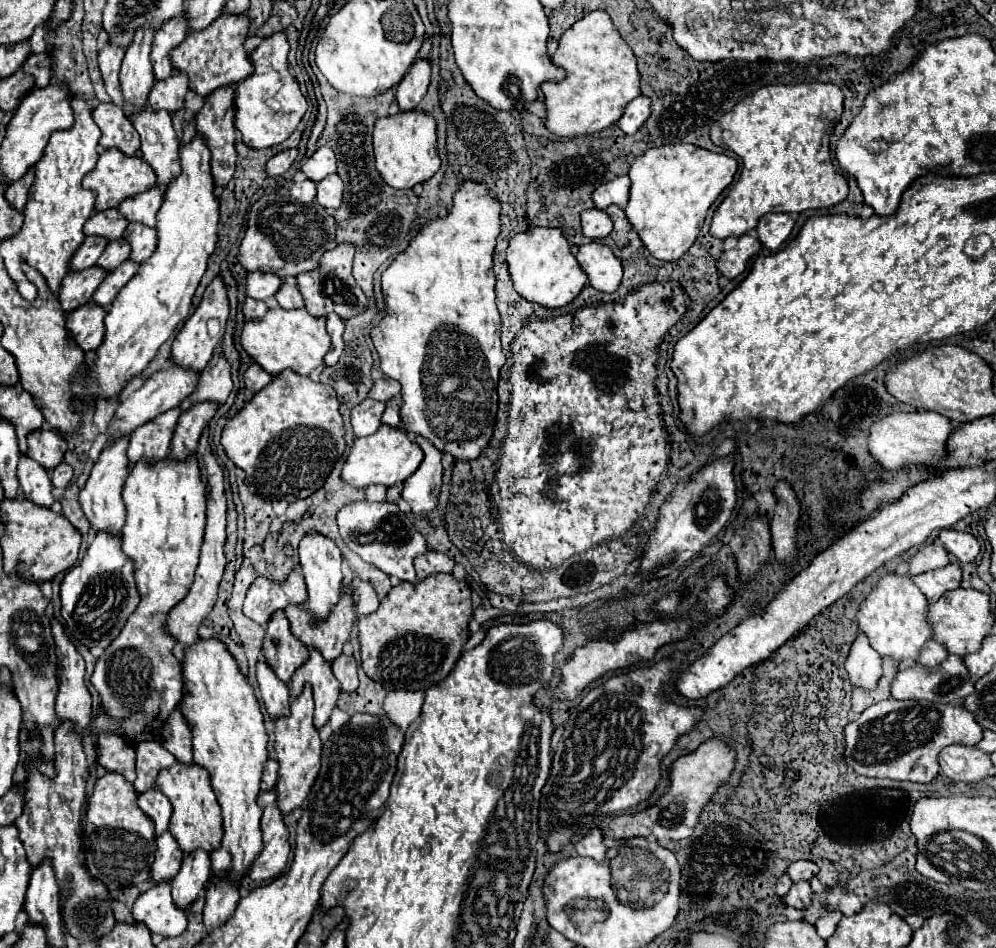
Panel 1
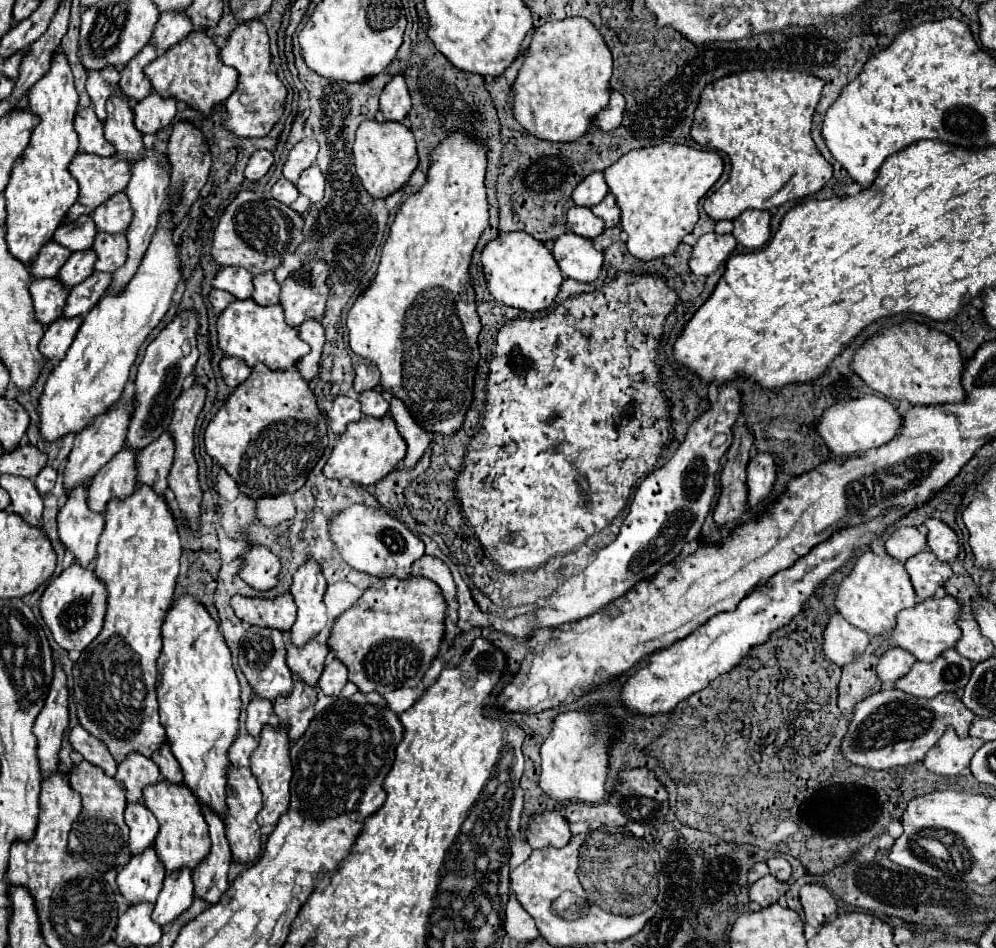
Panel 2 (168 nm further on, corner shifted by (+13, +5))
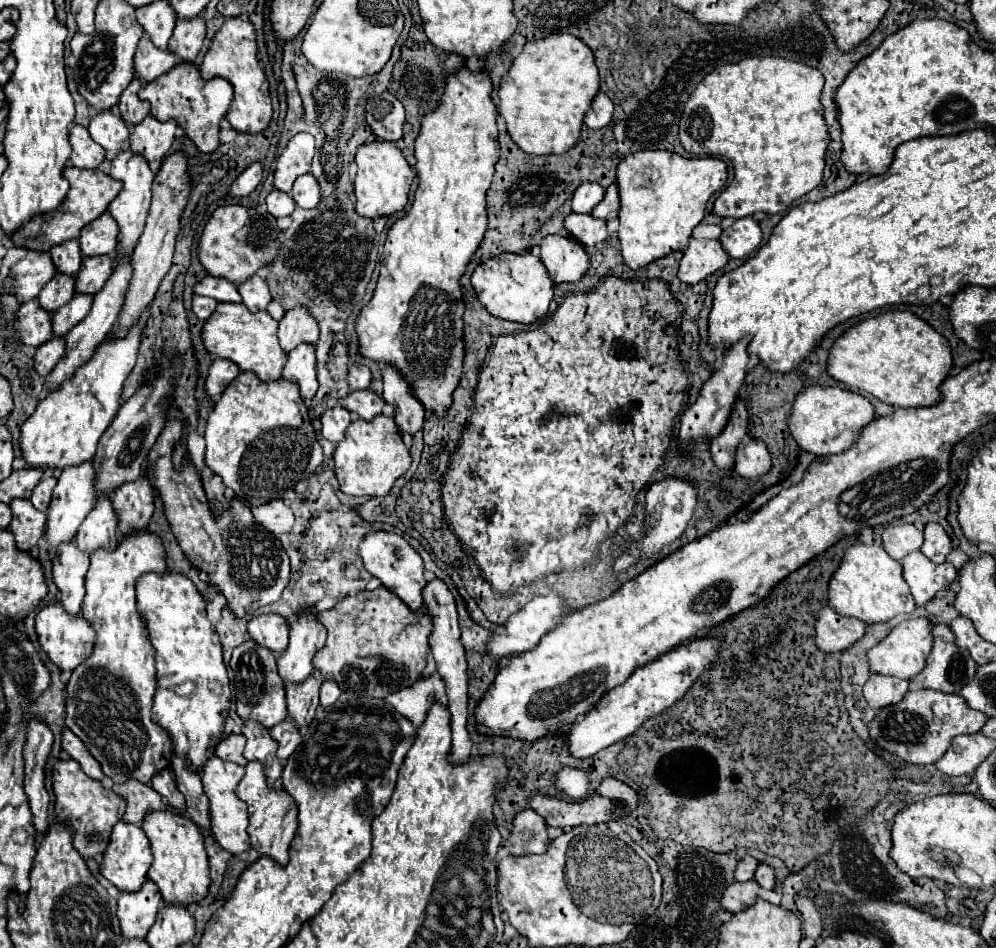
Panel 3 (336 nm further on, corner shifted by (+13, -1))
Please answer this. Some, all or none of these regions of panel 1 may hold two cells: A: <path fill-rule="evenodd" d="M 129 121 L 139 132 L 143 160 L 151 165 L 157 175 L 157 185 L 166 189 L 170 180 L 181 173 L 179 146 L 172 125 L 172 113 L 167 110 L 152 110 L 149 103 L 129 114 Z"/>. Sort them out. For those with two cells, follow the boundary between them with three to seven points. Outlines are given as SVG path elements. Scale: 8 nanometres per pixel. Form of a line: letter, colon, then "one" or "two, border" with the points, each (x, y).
A: one

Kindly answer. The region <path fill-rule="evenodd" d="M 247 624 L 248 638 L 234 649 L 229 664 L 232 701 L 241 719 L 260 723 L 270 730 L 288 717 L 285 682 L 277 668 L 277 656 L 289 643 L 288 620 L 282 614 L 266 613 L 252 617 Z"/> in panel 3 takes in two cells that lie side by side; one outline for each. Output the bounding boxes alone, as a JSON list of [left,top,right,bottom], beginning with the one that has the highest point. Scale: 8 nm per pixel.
[[247,613,289,656],[230,638,288,730]]

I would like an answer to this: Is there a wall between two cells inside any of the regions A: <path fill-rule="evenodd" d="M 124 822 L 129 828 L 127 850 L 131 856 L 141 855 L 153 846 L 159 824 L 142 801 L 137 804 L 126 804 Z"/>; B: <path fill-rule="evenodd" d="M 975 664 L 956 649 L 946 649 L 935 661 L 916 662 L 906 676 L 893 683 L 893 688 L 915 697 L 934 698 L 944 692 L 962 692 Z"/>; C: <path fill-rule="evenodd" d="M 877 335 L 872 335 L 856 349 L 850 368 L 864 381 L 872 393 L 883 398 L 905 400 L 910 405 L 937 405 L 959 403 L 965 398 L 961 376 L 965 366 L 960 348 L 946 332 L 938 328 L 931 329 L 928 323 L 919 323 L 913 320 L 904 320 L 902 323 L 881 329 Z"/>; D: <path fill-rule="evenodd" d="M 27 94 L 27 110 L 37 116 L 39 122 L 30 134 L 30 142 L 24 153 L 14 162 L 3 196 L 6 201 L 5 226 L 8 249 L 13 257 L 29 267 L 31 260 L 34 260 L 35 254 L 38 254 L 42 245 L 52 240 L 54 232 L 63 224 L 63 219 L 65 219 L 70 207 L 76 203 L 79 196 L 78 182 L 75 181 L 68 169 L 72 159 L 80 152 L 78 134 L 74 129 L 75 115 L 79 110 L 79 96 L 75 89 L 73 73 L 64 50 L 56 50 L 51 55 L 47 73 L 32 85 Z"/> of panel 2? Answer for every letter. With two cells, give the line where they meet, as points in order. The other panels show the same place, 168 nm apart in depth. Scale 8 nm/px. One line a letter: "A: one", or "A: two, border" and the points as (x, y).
A: one
B: one
C: one
D: one

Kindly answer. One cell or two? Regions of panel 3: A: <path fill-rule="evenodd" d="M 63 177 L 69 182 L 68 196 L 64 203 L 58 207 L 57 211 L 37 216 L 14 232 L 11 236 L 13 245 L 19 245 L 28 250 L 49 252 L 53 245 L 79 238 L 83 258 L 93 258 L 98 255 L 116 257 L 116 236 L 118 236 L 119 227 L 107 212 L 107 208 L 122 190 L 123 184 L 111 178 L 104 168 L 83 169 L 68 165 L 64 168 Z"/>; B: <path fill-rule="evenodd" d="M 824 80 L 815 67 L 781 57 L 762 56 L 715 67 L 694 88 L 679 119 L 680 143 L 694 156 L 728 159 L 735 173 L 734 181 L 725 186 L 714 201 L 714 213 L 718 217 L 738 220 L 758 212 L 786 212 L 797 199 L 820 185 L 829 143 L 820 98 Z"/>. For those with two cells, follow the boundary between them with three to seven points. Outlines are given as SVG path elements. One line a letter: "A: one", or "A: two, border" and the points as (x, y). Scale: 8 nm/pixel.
A: two, border (106, 212), (104, 211), (91, 220), (79, 232), (79, 237)
B: one

